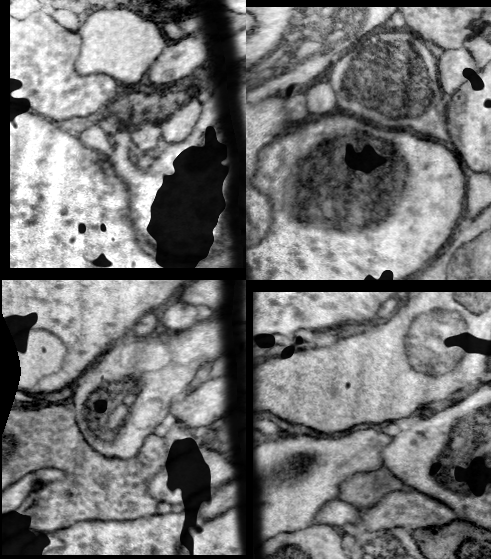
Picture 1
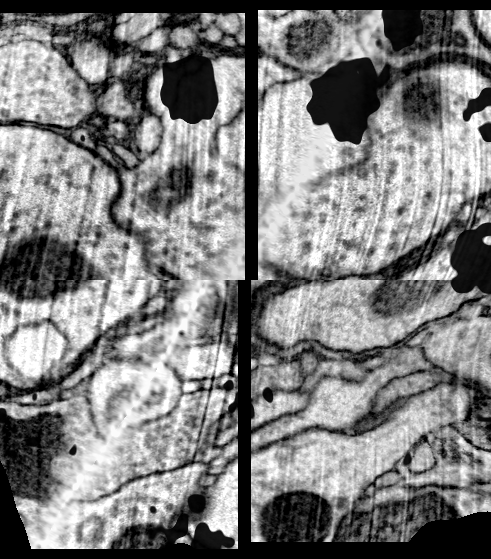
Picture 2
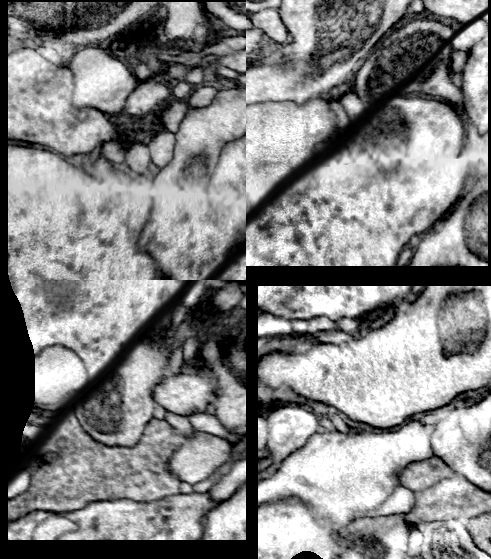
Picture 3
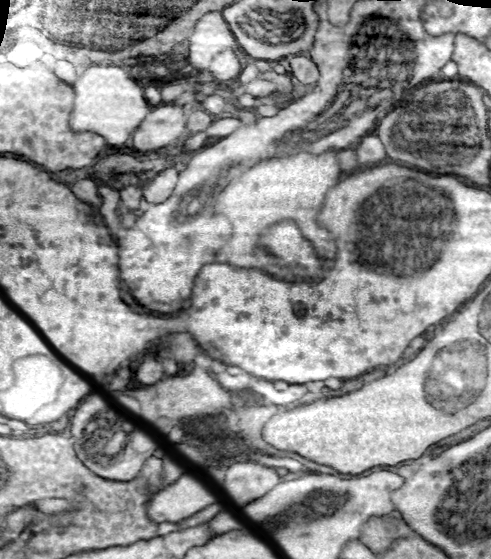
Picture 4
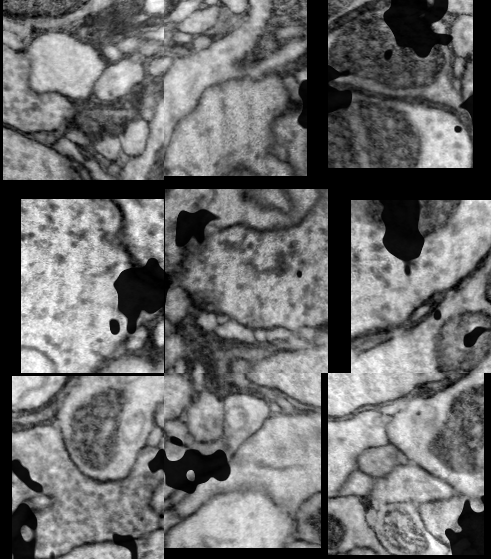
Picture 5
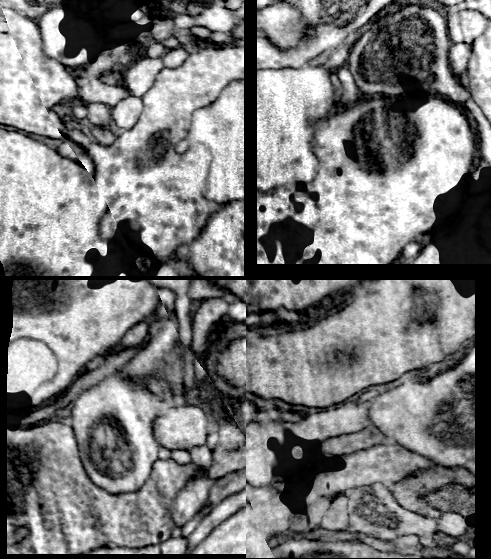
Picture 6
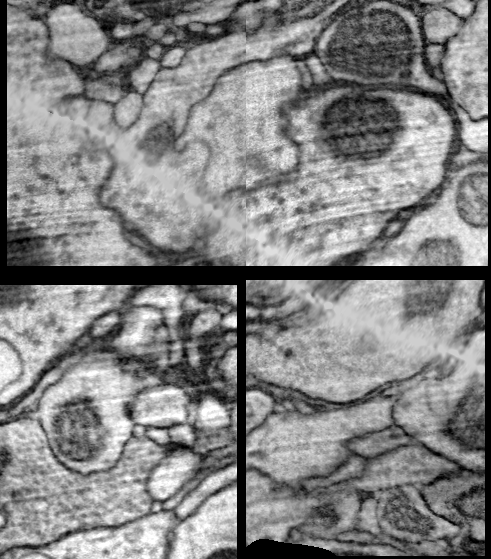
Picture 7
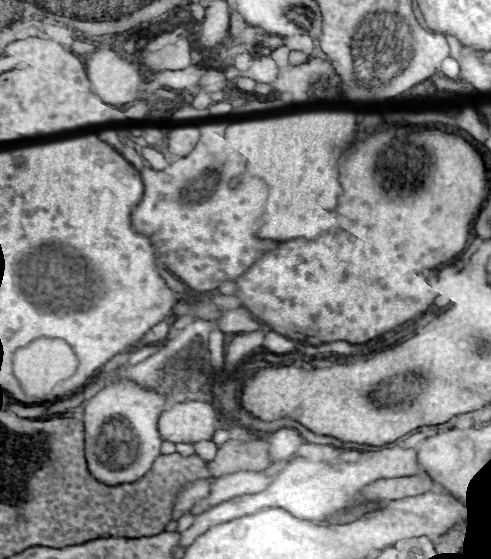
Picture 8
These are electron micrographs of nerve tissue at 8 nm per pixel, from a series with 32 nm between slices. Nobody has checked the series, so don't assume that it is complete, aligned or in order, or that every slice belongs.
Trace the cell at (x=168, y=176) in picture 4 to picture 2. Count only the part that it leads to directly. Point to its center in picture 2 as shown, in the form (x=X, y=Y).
(x=148, y=136)

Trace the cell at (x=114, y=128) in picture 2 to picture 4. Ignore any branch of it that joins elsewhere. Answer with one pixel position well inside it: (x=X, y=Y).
(x=131, y=195)

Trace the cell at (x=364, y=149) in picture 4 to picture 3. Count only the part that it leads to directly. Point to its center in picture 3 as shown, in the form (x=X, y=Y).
(x=350, y=101)

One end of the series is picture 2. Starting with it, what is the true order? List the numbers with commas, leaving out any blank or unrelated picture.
2, 8, 6, 7, 3, 5, 1, 4

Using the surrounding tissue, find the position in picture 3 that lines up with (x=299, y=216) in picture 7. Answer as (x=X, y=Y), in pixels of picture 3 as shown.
(x=323, y=226)

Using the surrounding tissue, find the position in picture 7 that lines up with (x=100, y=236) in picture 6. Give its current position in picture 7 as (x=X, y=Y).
(x=100, y=202)

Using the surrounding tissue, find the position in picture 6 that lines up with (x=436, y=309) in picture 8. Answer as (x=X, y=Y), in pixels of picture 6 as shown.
(x=404, y=257)

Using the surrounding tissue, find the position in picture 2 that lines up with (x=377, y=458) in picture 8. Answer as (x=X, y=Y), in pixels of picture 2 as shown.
(x=389, y=360)

